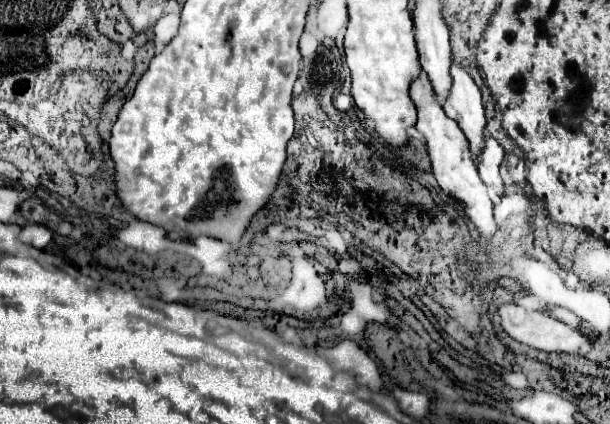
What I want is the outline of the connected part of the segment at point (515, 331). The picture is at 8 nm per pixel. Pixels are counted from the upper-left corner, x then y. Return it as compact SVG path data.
M514 302L510 304L500 304L496 310L500 324L504 328L504 332L516 340L522 342L526 346L532 346L536 350L544 350L544 352L568 352L568 354L580 354L580 348L584 344L590 344L588 338L584 338L584 334L576 328L570 328L568 324L556 320L554 316L550 316L548 312L536 312L536 310L526 310Z

